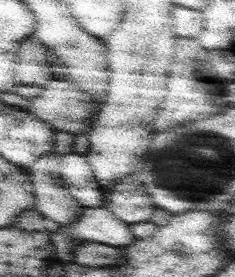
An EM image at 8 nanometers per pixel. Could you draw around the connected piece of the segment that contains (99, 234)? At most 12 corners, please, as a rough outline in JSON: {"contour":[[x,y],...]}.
{"contour":[[105,207],[85,208],[49,233],[59,258],[83,241],[129,246],[130,225]]}

